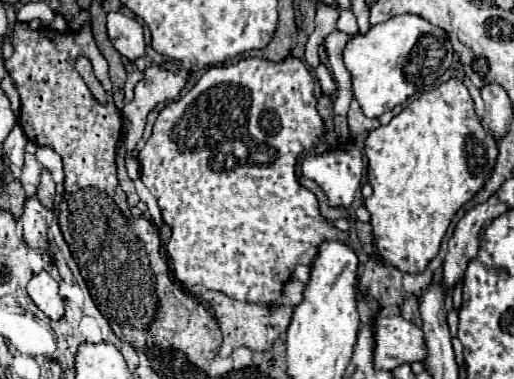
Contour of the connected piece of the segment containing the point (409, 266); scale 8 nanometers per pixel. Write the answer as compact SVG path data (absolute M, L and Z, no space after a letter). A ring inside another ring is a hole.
M449 79L441 87L411 101L389 125L369 131L363 153L367 157L367 181L373 187L373 195L365 199L365 207L371 215L369 223L373 227L375 247L395 269L415 275L437 257L455 213L483 189L497 161L497 143L479 123L475 103L463 81Z

